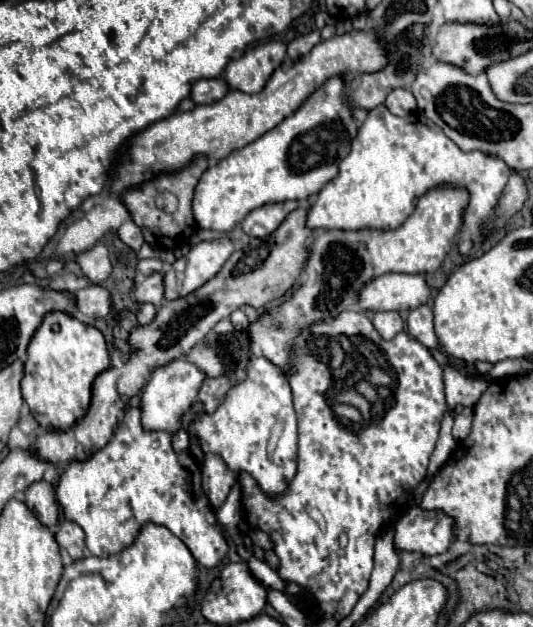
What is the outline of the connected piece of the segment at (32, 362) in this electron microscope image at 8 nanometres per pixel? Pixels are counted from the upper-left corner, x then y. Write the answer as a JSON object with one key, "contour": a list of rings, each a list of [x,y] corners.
{"contour":[[[50,312],[44,316],[38,332],[34,332],[28,344],[22,398],[40,426],[54,426],[62,430],[70,428],[88,410],[96,374],[108,366],[108,346],[96,326],[86,326],[76,316],[66,316],[66,312]]]}

